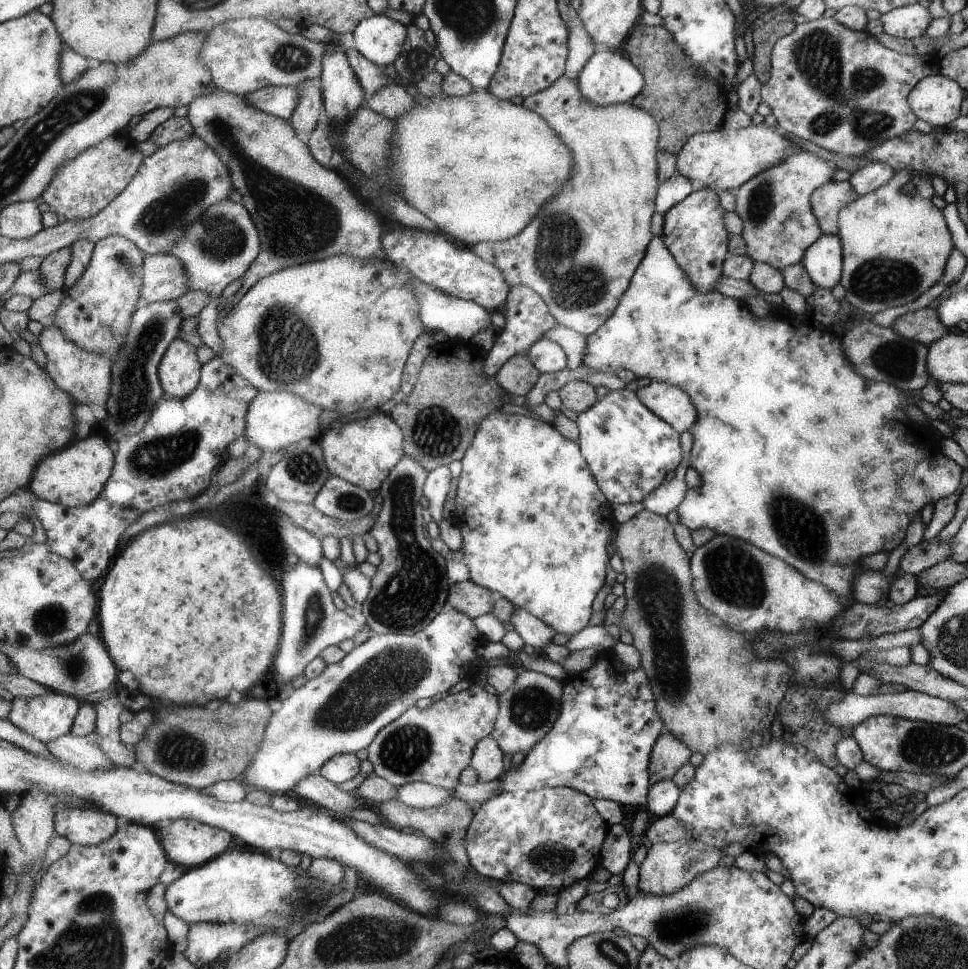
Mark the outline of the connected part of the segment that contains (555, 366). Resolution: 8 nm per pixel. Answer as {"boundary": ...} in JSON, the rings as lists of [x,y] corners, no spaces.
{"boundary":[[[539,339],[525,353],[540,373],[553,374],[566,368],[566,354],[554,340]]]}

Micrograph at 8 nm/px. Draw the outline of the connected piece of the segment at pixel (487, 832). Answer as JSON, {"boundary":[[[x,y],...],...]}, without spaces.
{"boundary":[[[543,787],[542,789],[535,789],[529,792],[515,791],[513,793],[501,793],[478,805],[475,816],[468,828],[466,847],[472,866],[488,879],[495,878],[505,883],[520,882],[530,886],[536,892],[541,892],[543,888],[547,887],[555,887],[560,890],[565,888],[565,886],[573,884],[576,880],[587,878],[589,872],[597,866],[597,862],[599,862],[599,848],[602,848],[602,845],[605,844],[605,832],[608,832],[607,823],[597,814],[592,803],[592,798],[589,795],[569,787]]]}

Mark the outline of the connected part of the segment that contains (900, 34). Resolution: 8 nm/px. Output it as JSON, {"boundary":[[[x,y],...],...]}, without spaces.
{"boundary":[[[913,3],[883,13],[879,20],[885,34],[909,41],[921,37],[932,18],[921,3]]]}

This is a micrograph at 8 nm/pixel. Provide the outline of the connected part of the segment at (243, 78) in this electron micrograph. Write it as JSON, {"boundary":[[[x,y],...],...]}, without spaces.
{"boundary":[[[247,16],[213,29],[208,34],[202,59],[211,69],[217,88],[246,96],[271,85],[300,85],[307,79],[321,78],[327,53],[327,43],[289,34],[265,17]]]}

